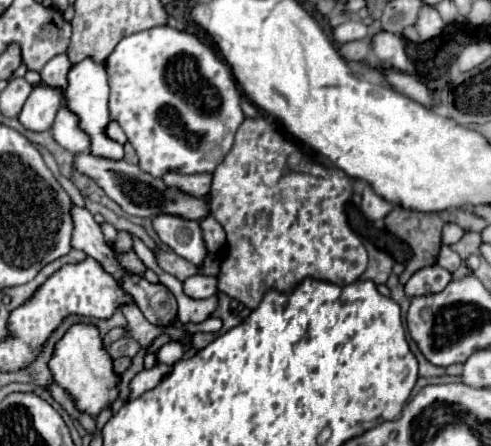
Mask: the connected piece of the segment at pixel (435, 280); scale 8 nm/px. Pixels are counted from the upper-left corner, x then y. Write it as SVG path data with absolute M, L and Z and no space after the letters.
M430 265L420 271L416 271L410 281L406 283L406 295L408 297L418 297L418 295L430 295L430 293L440 293L448 283L452 275L440 267L440 265Z

